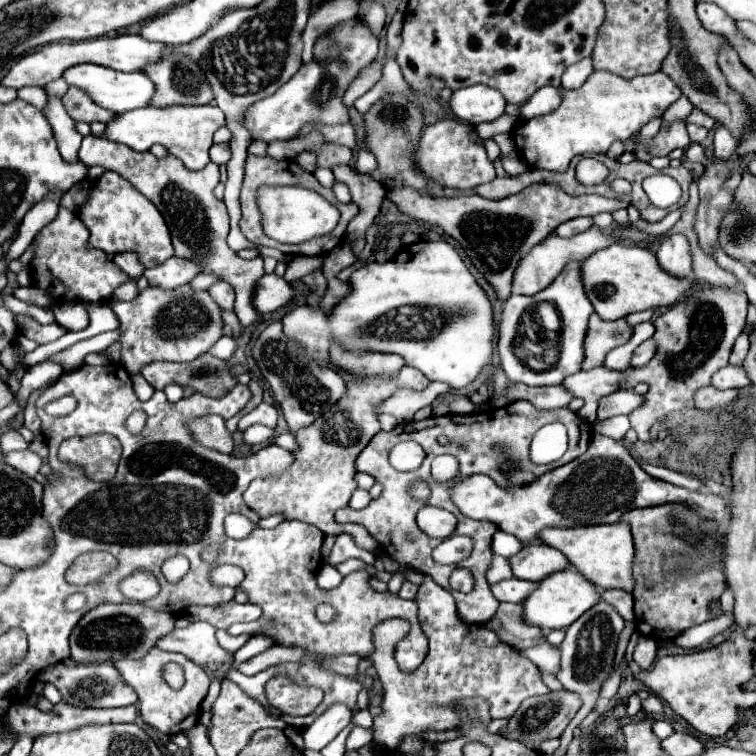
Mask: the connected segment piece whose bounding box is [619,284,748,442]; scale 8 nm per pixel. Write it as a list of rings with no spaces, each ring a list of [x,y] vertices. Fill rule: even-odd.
[[[704,284],[704,288],[696,288],[692,296],[682,298],[682,304],[674,304],[654,320],[654,338],[658,342],[656,356],[642,368],[628,368],[628,378],[620,383],[619,388],[632,388],[638,382],[650,386],[646,402],[630,414],[631,427],[642,442],[652,440],[650,428],[660,422],[660,418],[666,418],[676,410],[694,408],[694,392],[708,386],[712,374],[728,364],[732,346],[746,324],[746,308],[748,298],[742,290],[724,290]]]

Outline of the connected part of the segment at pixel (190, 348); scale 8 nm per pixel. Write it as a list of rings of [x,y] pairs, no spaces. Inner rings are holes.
[[[190,284],[178,286],[176,290],[160,290],[160,286],[148,286],[130,302],[110,302],[120,326],[122,364],[134,374],[142,366],[156,360],[170,362],[192,362],[206,354],[222,338],[222,308],[214,302],[208,290],[192,290]],[[130,350],[130,352],[128,352]]]

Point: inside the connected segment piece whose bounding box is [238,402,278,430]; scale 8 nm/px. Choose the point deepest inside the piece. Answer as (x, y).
(266, 414)

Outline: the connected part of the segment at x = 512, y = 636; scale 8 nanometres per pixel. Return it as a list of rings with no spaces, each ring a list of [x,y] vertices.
[[[500,604],[496,616],[492,620],[488,620],[486,624],[490,628],[496,630],[496,634],[508,642],[510,646],[524,650],[524,648],[532,648],[536,644],[546,642],[546,636],[540,628],[530,626],[524,622],[522,618],[524,608],[520,604]]]

